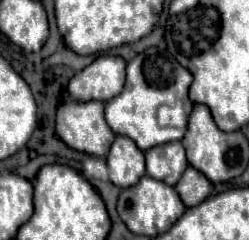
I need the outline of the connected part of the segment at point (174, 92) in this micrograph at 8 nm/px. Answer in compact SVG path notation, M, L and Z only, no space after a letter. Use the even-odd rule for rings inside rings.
M148 47L128 62L122 93L106 103L108 127L116 135L130 137L140 147L140 151L148 151L160 143L180 141L186 132L193 108L188 96L192 80L192 74L176 63L174 57L166 53L154 53Z

